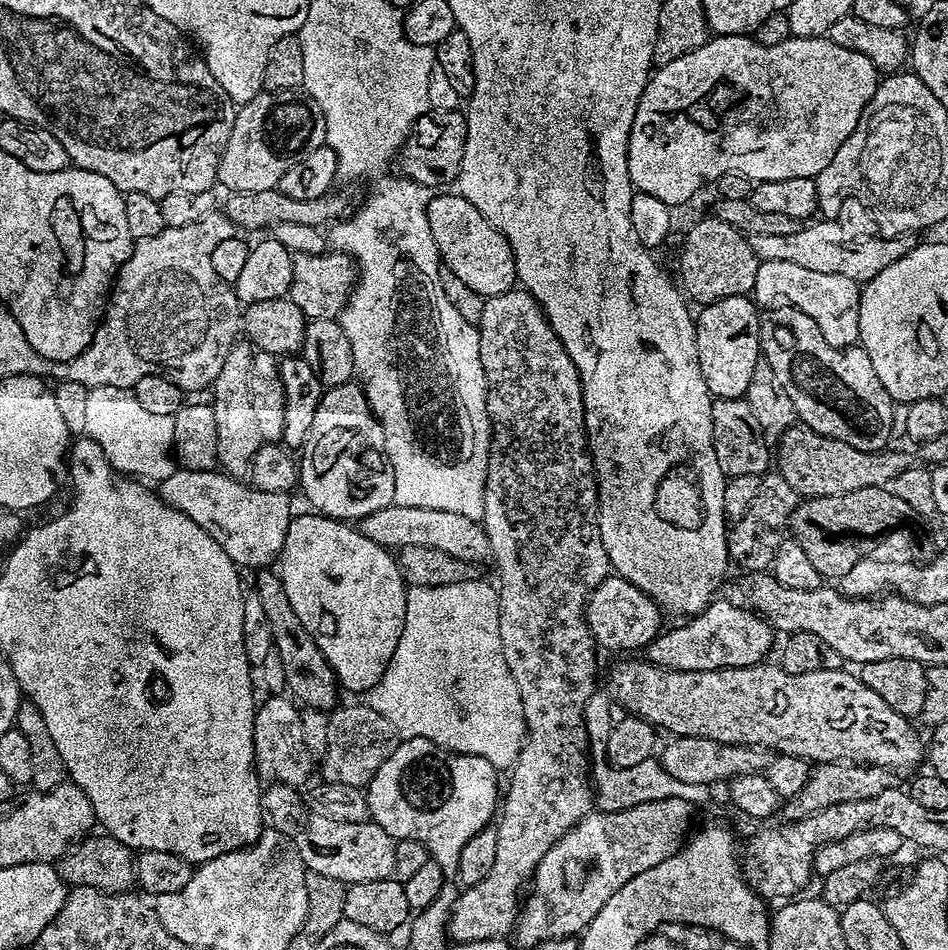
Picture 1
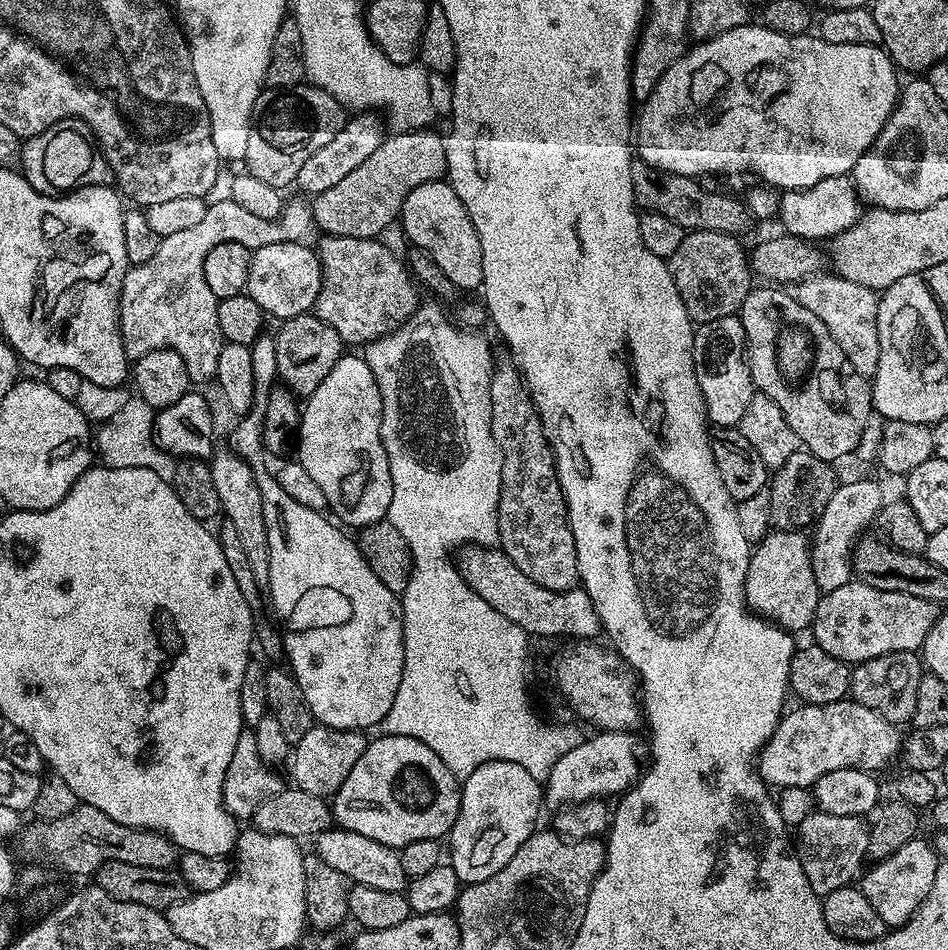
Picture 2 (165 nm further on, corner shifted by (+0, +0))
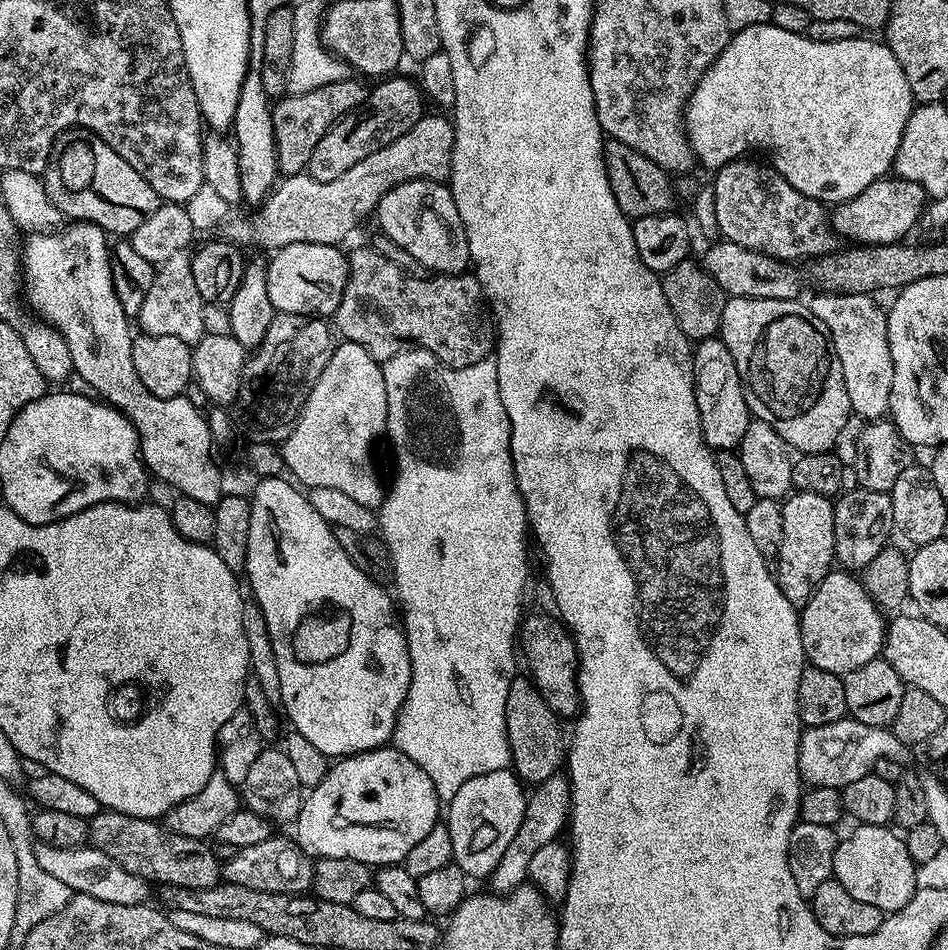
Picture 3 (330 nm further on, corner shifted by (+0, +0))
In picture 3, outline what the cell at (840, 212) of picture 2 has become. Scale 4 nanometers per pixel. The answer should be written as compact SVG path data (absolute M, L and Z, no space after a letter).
M899 178L876 180L862 194L850 198L846 202L835 205L830 212L830 223L837 237L855 242L860 246L869 244L898 244L913 227L920 223L926 205L929 203L928 193L922 190L918 182L910 182Z

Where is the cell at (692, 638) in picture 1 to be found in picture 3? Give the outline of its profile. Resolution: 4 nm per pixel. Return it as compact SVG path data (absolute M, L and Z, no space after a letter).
M793 491L782 504L782 546L774 561L776 584L786 598L797 606L810 598L815 584L833 571L836 558L834 546L835 503L822 494Z

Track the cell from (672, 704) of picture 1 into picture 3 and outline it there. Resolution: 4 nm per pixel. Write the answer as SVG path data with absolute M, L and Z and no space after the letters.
M540 612L533 616L525 615L518 629L518 648L524 651L527 675L546 705L559 718L572 718L579 713L581 701L580 687L576 684L576 642L572 633L565 628L564 621L552 616L543 616Z

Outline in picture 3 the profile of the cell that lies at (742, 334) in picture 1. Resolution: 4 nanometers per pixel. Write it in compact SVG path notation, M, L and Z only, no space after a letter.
M719 338L699 341L692 350L692 377L696 387L698 418L702 426L704 441L713 450L736 450L746 434L750 419L744 388L740 384L738 366L730 358L730 350Z

